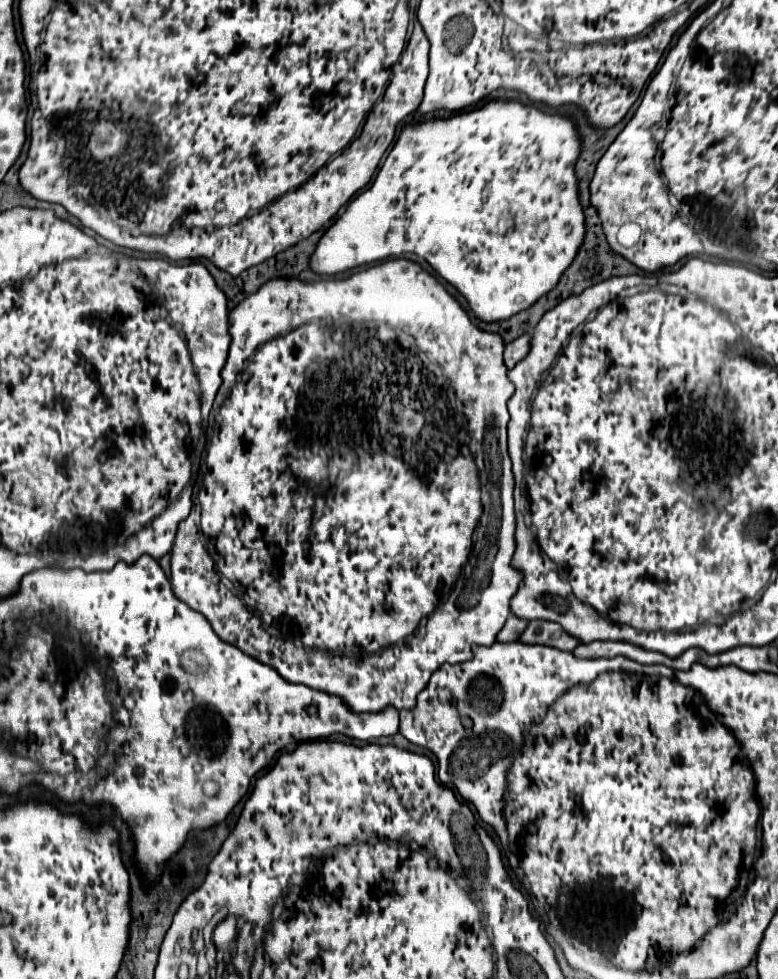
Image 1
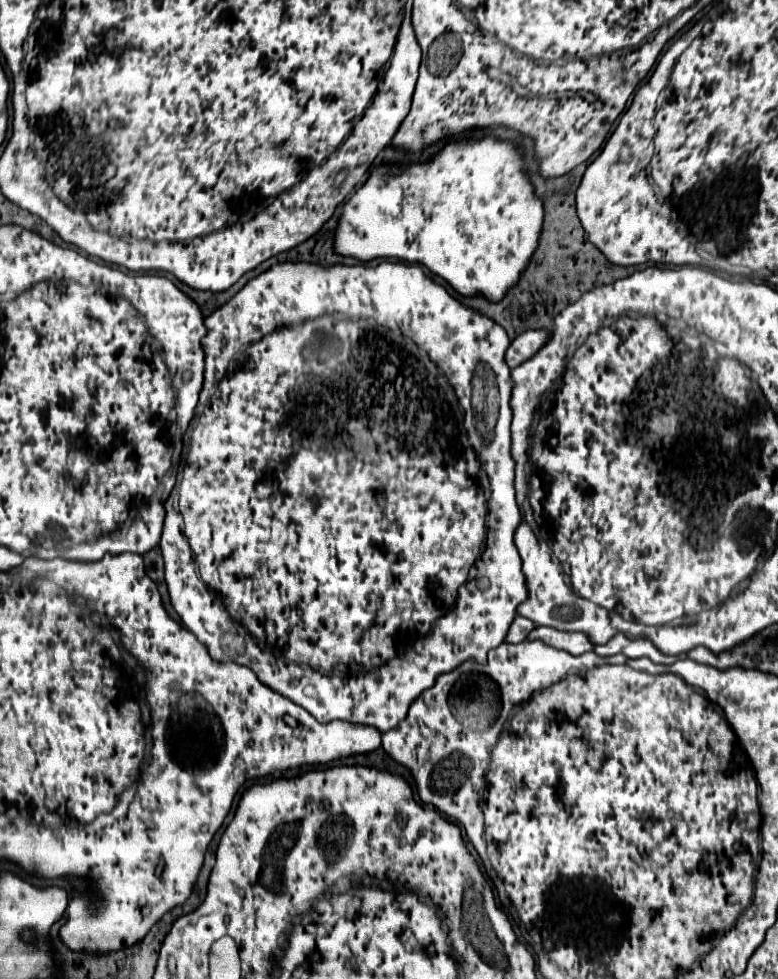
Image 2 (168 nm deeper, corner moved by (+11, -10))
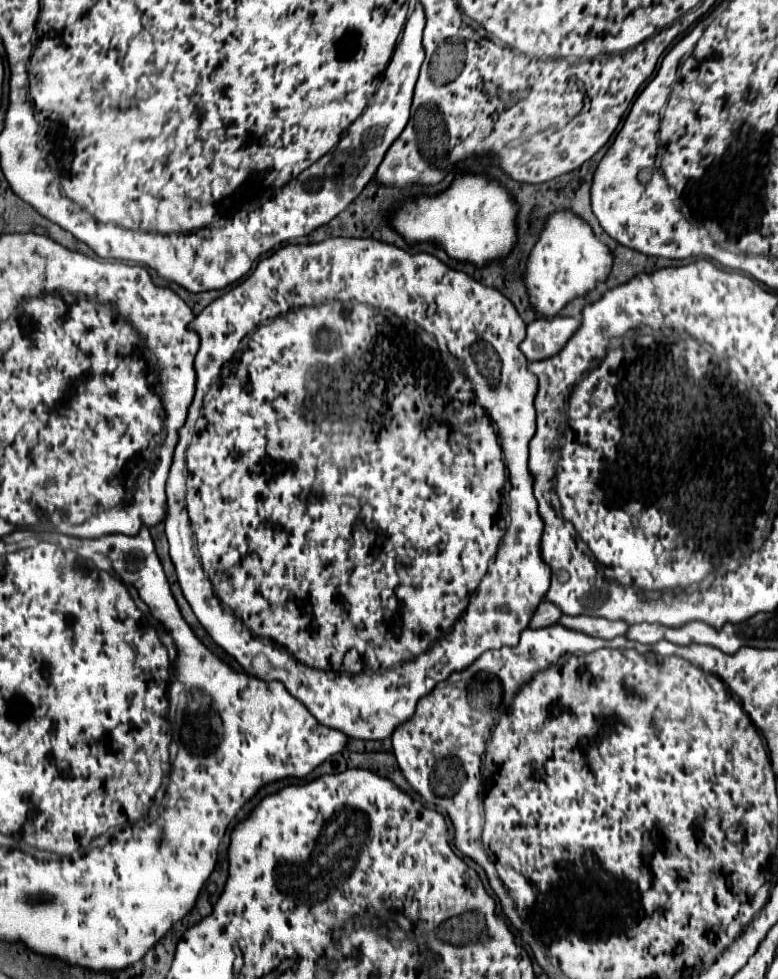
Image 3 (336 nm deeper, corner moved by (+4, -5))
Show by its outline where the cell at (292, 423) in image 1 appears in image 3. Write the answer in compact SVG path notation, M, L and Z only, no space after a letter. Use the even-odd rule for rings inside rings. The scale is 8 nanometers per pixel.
M328 238L328 240L324 240L324 242L320 242L320 244L312 244L312 246L294 246L294 244L290 244L290 246L284 246L284 248L280 248L280 250L276 250L272 256L268 256L268 258L264 258L264 260L260 260L258 262L258 266L256 266L256 270L240 284L240 286L236 286L236 288L232 288L226 296L222 296L222 298L218 298L218 300L214 300L212 304L208 304L196 318L194 318L194 322L192 322L192 326L190 326L192 330L196 330L198 332L198 336L200 336L200 350L198 350L198 354L196 354L196 362L194 362L194 366L196 366L196 398L194 398L194 404L192 404L192 410L188 410L188 422L184 424L184 428L180 430L180 438L184 438L184 436L188 436L188 434L192 434L192 442L188 444L188 450L186 450L186 466L188 466L188 478L186 478L186 494L178 494L178 500L174 500L174 498L170 498L170 516L166 518L166 538L168 538L169 544L169 555L174 562L174 568L176 568L176 574L178 574L178 584L180 584L180 588L182 588L182 594L184 594L184 598L188 600L188 604L190 604L190 608L192 608L192 612L196 614L196 618L198 618L198 622L204 626L204 630L210 634L210 638L224 650L224 652L228 652L248 674L252 674L252 676L258 676L260 680L280 680L288 690L290 690L290 694L294 696L294 698L298 698L310 712L312 712L312 716L320 722L320 724L324 724L324 726L328 726L328 728L334 728L334 730L340 730L340 732L344 732L346 736L350 736L350 738L358 738L358 740L384 740L384 738L388 738L390 734L392 734L392 730L398 726L398 724L402 724L402 722L406 722L408 718L412 718L412 714L414 714L414 708L416 708L416 702L418 702L418 698L422 698L422 696L426 696L438 682L442 682L442 680L446 680L454 670L462 670L462 668L466 668L468 664L472 664L482 652L486 652L486 650L496 650L496 648L502 648L502 646L516 646L516 642L518 642L518 638L520 638L520 632L528 626L528 620L532 618L532 614L534 614L534 610L536 610L536 606L542 602L542 598L544 598L544 594L546 594L546 590L548 590L548 586L550 586L550 570L548 570L548 566L542 562L542 558L540 558L540 534L542 534L542 528L544 528L544 522L540 520L540 516L538 516L538 504L536 504L536 498L534 498L534 494L532 494L532 476L530 476L530 472L528 472L528 444L530 444L530 440L532 440L532 436L534 436L534 430L536 430L536 412L534 412L534 406L532 406L532 402L534 402L534 396L536 396L536 376L532 376L530 372L528 372L528 368L526 368L526 358L520 354L520 350L518 350L518 344L524 340L524 336L526 336L526 324L522 322L522 318L516 314L516 308L512 306L512 302L508 302L508 298L504 298L502 294L498 294L498 290L492 290L492 288L486 288L486 286L482 286L480 282L476 282L476 280L472 280L470 276L466 276L464 272L456 272L456 270L452 270L452 268L448 268L446 264L442 264L438 258L434 258L432 254L426 254L426 252L408 252L408 250L400 250L400 248L396 248L396 246L390 246L390 244L384 244L384 242L376 242L376 240L368 240L368 238ZM372 264L372 266L370 266ZM342 290L346 290L346 298L348 300L344 300L344 298L338 298L340 296L340 292ZM338 298L338 300L336 300ZM330 300L336 300L336 302L330 302ZM352 300L358 300L358 302L352 302ZM320 302L324 302L324 304L320 304ZM360 302L364 302L364 304L370 304L370 306L364 306L364 304L360 304ZM316 304L320 304L320 306L316 306ZM302 306L302 308L300 308ZM374 306L374 308L372 308ZM296 308L300 308L300 310L296 310ZM376 308L380 308L380 310L376 310ZM382 310L390 310L390 312L394 312L394 314L388 314L388 312L382 312ZM286 312L290 312L290 314L286 314ZM272 314L276 314L276 316L280 316L280 318L272 318ZM400 316L400 318L398 318ZM268 318L272 318L272 322L266 322ZM404 318L408 318L408 320L404 320ZM414 320L414 322L412 322ZM262 322L266 322L264 326L260 326L260 330L256 330L256 334L252 334L252 342L242 342L242 338L250 332L250 330L254 330L258 324L262 324ZM418 324L418 326L416 326ZM424 328L424 330L422 330ZM430 332L430 334L428 334ZM434 336L436 338L434 338ZM242 342L242 344L240 344ZM438 342L440 344L446 344L448 346L448 350L452 352L448 352L448 350L442 350L440 346L438 346ZM478 342L488 342L490 346L494 346L494 350L498 352L498 356L500 356L501 360L501 377L500 384L496 386L496 388L490 388L488 386L488 382L480 376L480 372L478 372L478 368L476 368L476 362L474 362L474 358L472 358L472 354L470 354L470 350L472 350L472 346L474 344L478 344ZM238 344L240 344L240 350L238 350ZM236 352L236 354L234 354ZM456 358L462 362L462 368L464 368L464 372L466 372L466 376L468 376L468 380L472 382L472 388L474 388L474 392L472 392L472 388L470 388L470 382L466 380L466 376L464 376L464 372L462 372L462 368L460 368L460 362L456 360ZM368 364L368 366L366 366ZM370 364L376 364L376 370L372 370L372 366ZM308 374L318 374L318 376L308 376ZM308 376L308 378L306 378ZM292 394L292 396L290 396ZM474 394L476 398L474 398ZM480 394L482 394L482 398L480 398ZM477 401L477 402L476 402ZM479 403L479 404L478 404ZM480 405L483 408L480 408ZM450 410L454 410L452 414L454 416L450 416ZM486 412L488 412L488 416L486 416ZM450 422L452 422L452 426L450 426ZM492 422L494 422L494 426L496 426L496 430L502 430L500 434L498 434L498 438L496 438L496 432L494 432L494 428L492 428ZM460 432L464 432L464 434L460 434ZM452 434L458 438L462 438L462 442L456 442L456 440L452 440ZM500 442L500 444L498 444ZM500 446L502 446L502 450L500 450ZM502 452L504 452L504 462L506 462L506 468L508 468L508 478L510 478L510 484L512 484L512 490L510 490L510 526L506 528L506 522L502 524L502 514L504 514L504 518L506 518L506 514L508 514L508 510L506 510L506 504L504 504L504 500L506 500L506 496L504 496L504 486L506 486L506 474L504 474L504 462L502 462ZM178 502L178 504L176 504ZM504 504L504 506L502 506ZM504 528L506 528L506 534L504 534ZM504 536L504 538L502 538ZM502 540L502 542L500 542ZM498 544L500 544L500 548L498 548ZM496 550L498 550L498 554L496 554ZM496 556L496 558L494 558ZM494 558L494 566L490 566L488 568L488 572L486 572L486 566L488 566L488 562ZM486 574L486 576L484 576ZM484 576L484 578L482 578ZM480 578L482 578L482 582L480 582ZM480 584L480 586L478 586ZM478 586L478 588L476 588ZM398 588L398 590L396 590ZM476 590L476 592L474 592ZM472 596L472 598L470 598ZM468 598L470 598L470 604L468 604ZM468 606L468 608L466 608ZM466 608L466 610L464 610ZM464 610L464 612L462 612ZM462 614L462 616L460 616ZM460 616L460 618L458 618ZM458 618L458 620L456 620ZM452 622L454 622L454 626L452 626ZM450 630L450 632L448 632ZM448 632L448 634L446 634ZM440 634L446 634L446 636L442 636L440 638ZM438 638L438 640L436 640ZM432 644L432 646L430 646ZM428 648L428 650L426 650ZM424 652L424 654L422 654ZM418 654L418 656L416 656ZM416 656L416 658L414 658ZM410 658L410 660L408 660ZM256 660L268 660L268 668L264 668L264 666L256 666ZM404 660L408 660L408 662L404 662ZM396 662L400 662L400 664L396 664ZM388 666L392 666L392 668L388 668ZM380 668L388 668L388 670L380 670ZM360 670L376 670L376 672L360 672ZM342 674L352 674L352 676L342 676Z

